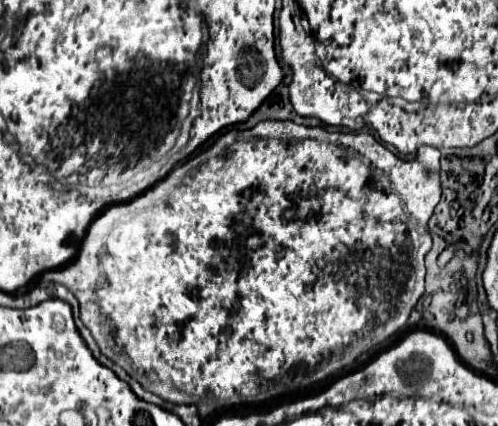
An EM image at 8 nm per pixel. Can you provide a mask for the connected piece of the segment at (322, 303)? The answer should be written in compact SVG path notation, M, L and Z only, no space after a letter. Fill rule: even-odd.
M266 119L266 121L260 121L258 125L254 125L252 129L246 129L246 131L232 129L232 131L228 131L228 133L222 133L210 147L204 149L204 155L196 155L196 173L188 173L188 177L184 177L184 181L180 181L180 185L176 185L176 193L172 193L172 197L164 197L164 201L144 201L144 205L136 205L136 209L134 209L134 211L136 211L136 217L132 217L132 221L120 221L120 225L112 225L112 229L108 229L108 237L100 237L100 245L102 245L102 247L100 247L100 271L102 271L102 273L100 273L100 271L90 271L90 265L88 265L86 257L80 257L80 259L70 261L68 265L64 265L64 267L60 267L60 269L56 269L56 271L44 273L42 277L44 277L44 281L62 283L64 287L68 287L68 289L76 295L76 299L78 299L78 303L80 303L80 319L82 319L82 323L90 329L94 341L100 343L100 337L104 337L104 333L106 333L106 337L114 339L116 351L118 351L122 357L128 359L128 375L130 375L132 379L136 379L146 391L152 391L154 395L158 395L158 397L162 397L162 399L166 399L166 401L172 401L172 403L178 403L178 395L180 395L180 399L182 399L182 393L188 395L188 399L190 399L192 403L198 403L198 401L200 401L200 403L202 403L202 401L204 401L204 403L210 403L210 401L232 399L232 397L234 397L234 399L238 397L238 401L242 401L242 403L268 401L268 399L272 399L272 397L278 397L280 393L282 393L282 395L284 395L284 393L292 393L292 389L304 389L304 385L312 385L312 381L322 381L322 379L326 379L326 377L332 375L334 371L340 371L342 367L354 363L364 351L370 351L372 347L380 345L382 339L392 337L396 331L400 331L400 329L408 323L408 317L410 317L412 307L414 307L414 305L418 303L418 299L424 295L424 293L418 293L418 289L414 289L414 285L416 285L416 287L424 285L424 257L426 257L426 253L432 249L433 245L431 234L428 233L428 219L430 219L434 207L438 205L440 195L442 195L442 187L440 187L440 151L434 149L434 147L422 147L420 153L416 155L416 159L400 161L394 153L390 153L390 151L388 151L374 135L370 135L370 133L361 132L356 133L356 135L352 135L352 133L328 133L328 131L322 129L322 127L302 127L302 125L296 125L296 123L292 123L292 121L270 121L270 119ZM226 139L236 139L236 141L226 147ZM344 177L356 177L358 181L352 183L352 179L350 179L350 183L342 185L342 183L344 183L344 181L342 181ZM330 195L336 195L336 215L332 215L332 217L330 217ZM338 195L340 195L340 197L346 197L346 195L348 195L348 197L350 197L350 195L364 195L362 211L346 211L348 207L346 207L346 203L344 203L344 207L342 207L344 213L338 213L338 201L340 201ZM100 315L102 315L104 333L100 333Z

